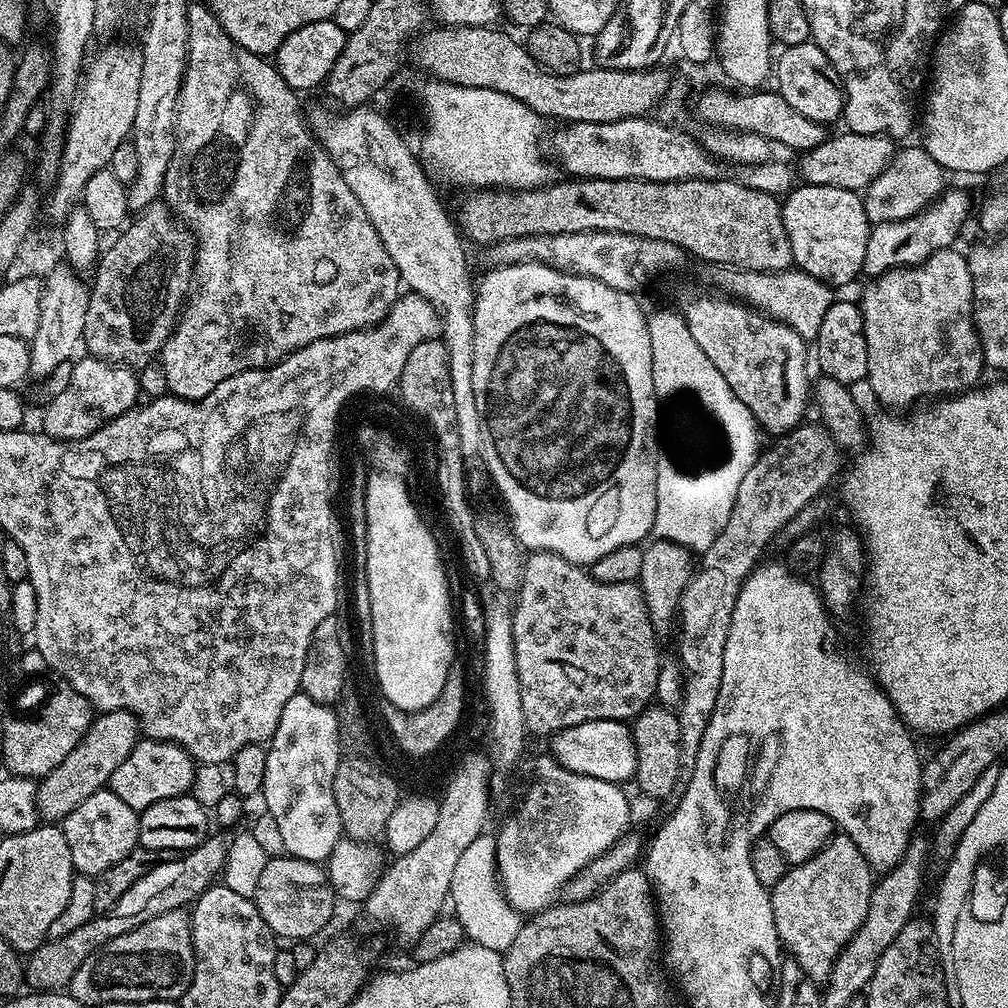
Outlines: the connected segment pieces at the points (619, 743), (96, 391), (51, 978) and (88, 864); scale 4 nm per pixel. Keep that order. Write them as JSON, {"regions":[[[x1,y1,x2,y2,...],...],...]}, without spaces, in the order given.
{"regions":[[[595,720,570,726,551,737,550,749,560,767,574,774,602,778,611,784,623,785,636,775,636,744,632,741,631,727,623,720]],[[81,355,72,365,70,386,66,386,62,394,47,401,48,409,44,412,43,431,53,440,85,440,104,424,137,407,136,396,140,395,138,376,131,367,109,364,108,361,100,360,96,356]],[[113,910,107,914,97,914,93,916,86,926,78,926,78,930,70,930,57,940,45,940,42,946,38,946,35,952,31,953,26,960,26,984,29,989,41,992,59,992,67,989,71,985,74,974,78,974,78,966,94,954,106,942,118,938,118,934,126,934,139,926,135,911,128,910,123,916,120,910]],[[101,790,90,794,62,822,66,846,70,846,73,869,81,876,100,876,110,866,122,862,140,843,140,817,118,794]]]}

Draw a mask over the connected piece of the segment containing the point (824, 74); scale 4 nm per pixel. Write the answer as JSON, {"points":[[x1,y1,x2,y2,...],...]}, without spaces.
{"points":[[809,40,806,43,787,45,781,52,783,53,779,60,777,57,774,66,774,80,776,76,778,82,776,90,780,96,786,99,792,109,810,118,811,121,828,126,831,125,830,122,838,120,843,115,844,109,843,87,831,76,828,59,821,48]]}

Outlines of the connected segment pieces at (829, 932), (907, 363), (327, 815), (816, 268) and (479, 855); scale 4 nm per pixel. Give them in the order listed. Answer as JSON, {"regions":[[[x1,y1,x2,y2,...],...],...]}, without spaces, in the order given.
{"regions":[[[836,834,825,844,822,851,811,856,806,862,789,867,783,878,770,889,774,926,780,935,781,945,786,949,787,955,796,960,809,980,827,981,837,954,841,948,848,945,850,938,866,918,873,883,874,869,858,850,858,846,854,846,854,842,848,836]],[[955,247,943,248,935,252,930,258,926,258,923,264,909,266,907,268,894,268,875,277,872,284,864,292,864,300,859,301,860,311,864,314,864,333,866,334,866,346,868,347,868,381,874,388,877,398,888,410,904,408,923,396,936,396,932,398,944,398,949,394,967,392,981,383,980,375,986,372,984,362,984,347,980,344,980,335,976,333,976,323,972,320,972,275,968,269,968,257,962,251,956,252]],[[302,691,296,692,294,698,286,702,286,707,282,709,282,718,278,718,278,726,272,735,266,758,263,794,268,807,267,815,278,822,285,853,294,859,327,861,334,846,342,838,338,802,334,802,334,774,342,759,341,732,335,711,329,705,314,702,314,698]],[[829,184,801,185,793,187,782,200,793,265,829,286,848,284,864,271,870,231,861,193]],[[481,833,481,836,466,846,458,858,452,902,456,904,454,917,463,925,463,933,471,943,501,954,511,951,513,942,520,933,522,916,510,906,500,885,496,839,493,835]]]}

